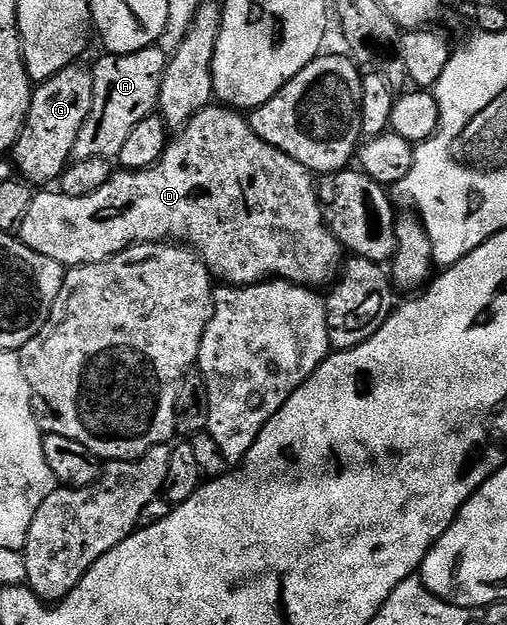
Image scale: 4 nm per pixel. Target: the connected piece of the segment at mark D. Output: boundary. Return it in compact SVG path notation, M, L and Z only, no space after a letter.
M208 105L204 107L203 110L197 112L181 128L178 134L176 134L179 135L176 139L174 136L168 142L167 148L163 151L163 156L153 166L146 167L143 171L116 170L109 182L101 185L101 189L97 189L97 193L89 193L89 197L69 197L68 195L59 194L58 190L55 189L40 190L43 192L40 195L38 192L32 198L29 205L29 213L25 213L25 217L18 225L18 242L24 243L29 249L33 249L36 255L43 255L47 259L62 263L64 268L70 269L105 261L109 257L113 257L117 253L129 249L134 243L165 243L174 241L180 245L190 247L194 251L195 256L207 266L212 276L223 285L248 287L254 283L261 283L276 278L296 283L302 287L320 289L319 287L325 286L324 288L326 288L332 282L333 277L340 274L341 264L345 259L345 251L344 248L339 246L335 235L323 221L323 210L319 207L317 183L313 178L312 172L306 171L301 164L293 161L293 157L281 153L281 149L273 149L273 145L261 141L261 137L257 137L257 133L253 133L250 122L244 116L242 119L239 115L242 114L238 110L226 105Z

